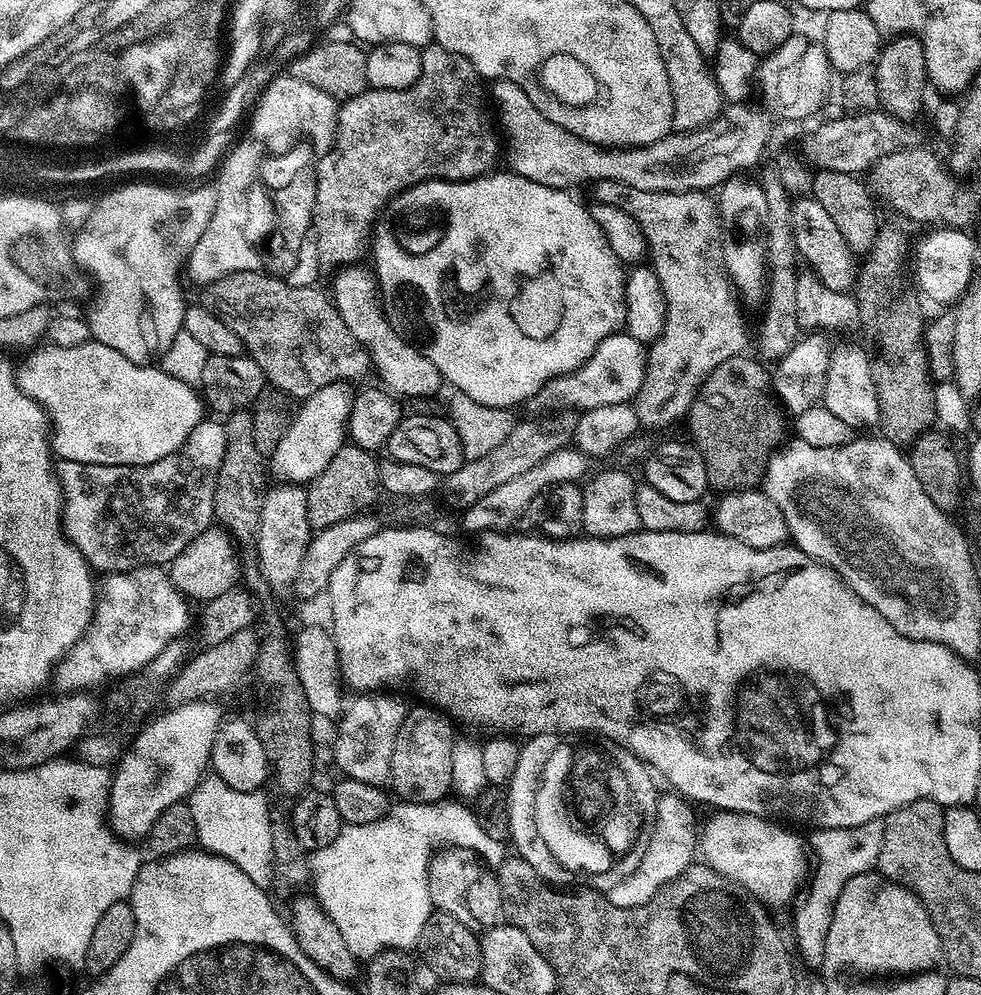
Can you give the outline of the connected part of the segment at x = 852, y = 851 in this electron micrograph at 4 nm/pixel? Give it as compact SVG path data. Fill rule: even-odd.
M877 818L849 828L821 828L815 833L816 837L810 840L814 849L814 873L806 890L808 897L796 912L797 949L795 948L799 963L801 960L802 963L809 964L812 967L809 969L823 969L826 958L826 936L830 934L830 922L834 918L838 894L842 894L842 886L846 886L850 878L863 872L873 871L879 865L883 833L884 821Z

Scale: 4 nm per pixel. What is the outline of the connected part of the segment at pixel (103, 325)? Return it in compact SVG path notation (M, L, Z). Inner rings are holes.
M128 184L125 188L116 188L113 192L108 192L96 204L96 209L88 216L88 221L80 228L76 240L71 241L72 257L76 259L77 269L81 273L89 272L92 280L96 283L96 297L92 300L92 305L86 311L86 319L88 321L88 331L91 339L102 342L106 346L110 346L110 350L118 350L118 354L122 354L122 358L130 358L130 362L135 364L147 364L149 366L160 362L171 343L174 342L175 336L181 332L184 326L184 311L186 300L184 300L184 288L180 285L180 271L184 268L184 263L188 260L188 255L195 250L205 239L208 227L210 226L210 218L216 210L217 189L210 188L163 188L160 184Z

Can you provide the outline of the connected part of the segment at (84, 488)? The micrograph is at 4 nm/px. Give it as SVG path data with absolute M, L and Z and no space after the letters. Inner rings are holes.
M211 418L201 420L198 426L194 426L190 438L186 438L186 442L181 448L174 454L166 454L166 458L162 458L158 462L139 464L138 466L106 466L105 464L87 464L86 462L70 462L69 460L59 461L58 479L60 481L60 494L64 498L64 507L62 509L64 535L84 555L85 560L88 561L89 568L100 574L111 574L114 572L130 572L145 566L171 565L175 557L182 554L186 546L190 545L190 542L194 542L203 531L210 527L214 520L216 479L222 466L222 454L226 454L224 425L219 419L216 420L211 420Z

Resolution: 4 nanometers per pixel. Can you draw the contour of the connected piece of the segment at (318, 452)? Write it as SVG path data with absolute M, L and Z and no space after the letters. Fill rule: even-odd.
M344 382L322 386L322 390L299 405L293 425L270 457L271 471L273 468L285 481L304 486L318 478L326 466L330 466L330 458L334 458L334 454L338 454L338 450L346 443L348 422L352 419L354 392L348 388L351 387Z

